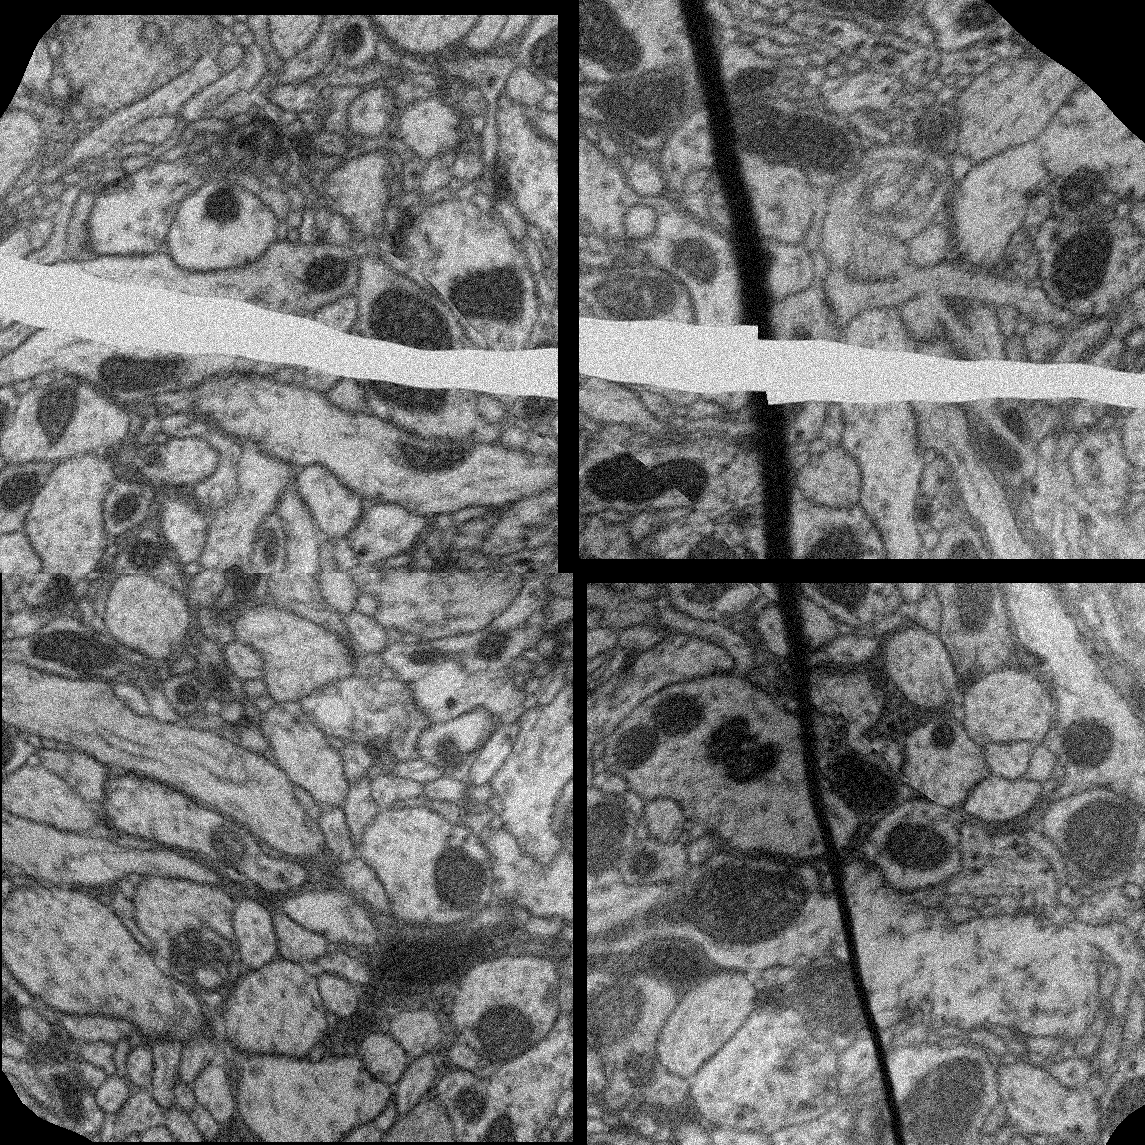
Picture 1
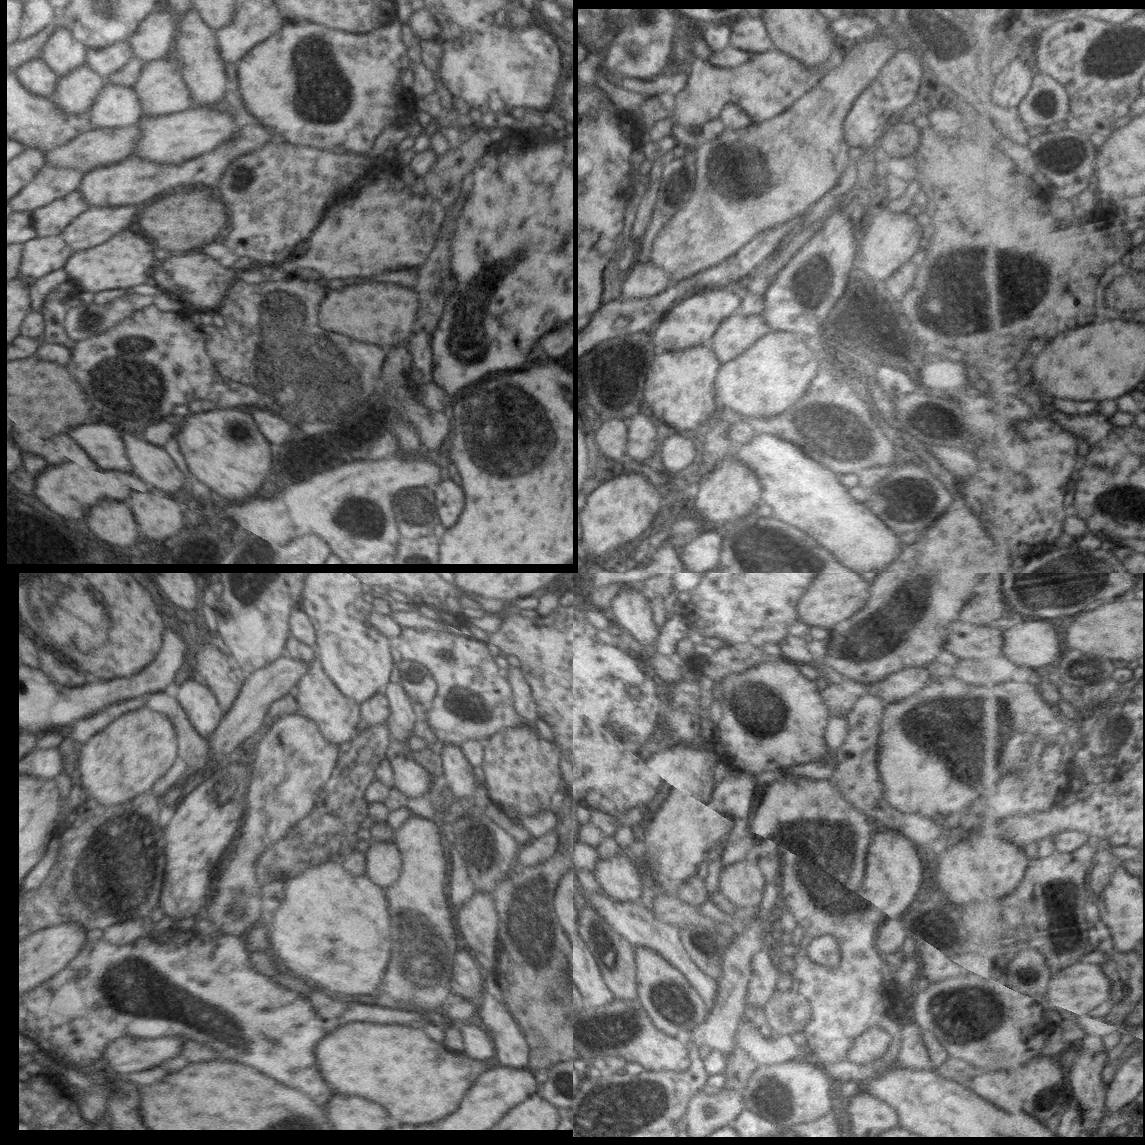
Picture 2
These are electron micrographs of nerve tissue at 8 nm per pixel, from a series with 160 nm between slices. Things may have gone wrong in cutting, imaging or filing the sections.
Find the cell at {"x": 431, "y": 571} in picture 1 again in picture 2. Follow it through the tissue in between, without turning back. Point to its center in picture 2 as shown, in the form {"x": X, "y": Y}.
{"x": 519, "y": 768}

